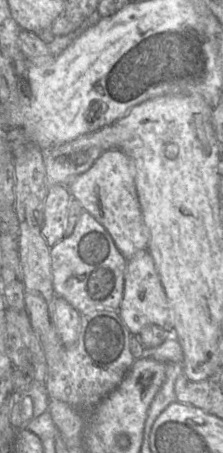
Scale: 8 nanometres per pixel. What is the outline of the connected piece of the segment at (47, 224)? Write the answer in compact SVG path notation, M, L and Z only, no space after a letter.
M65 185L48 187L44 201L42 235L49 247L64 238L69 203L72 196Z

